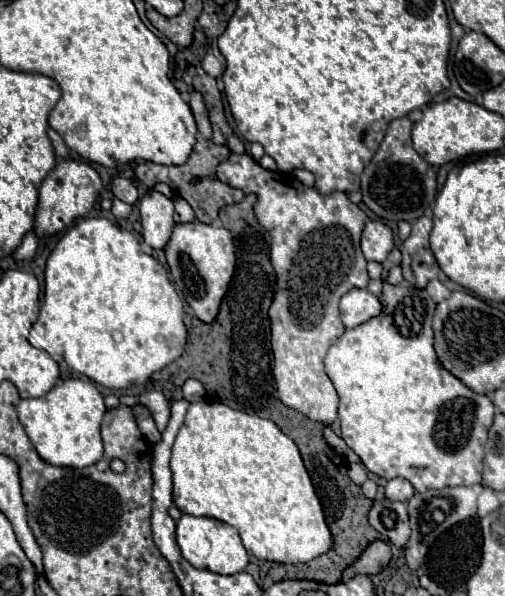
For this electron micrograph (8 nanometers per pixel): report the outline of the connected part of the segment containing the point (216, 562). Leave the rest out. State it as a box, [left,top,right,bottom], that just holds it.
[176,514,248,574]

